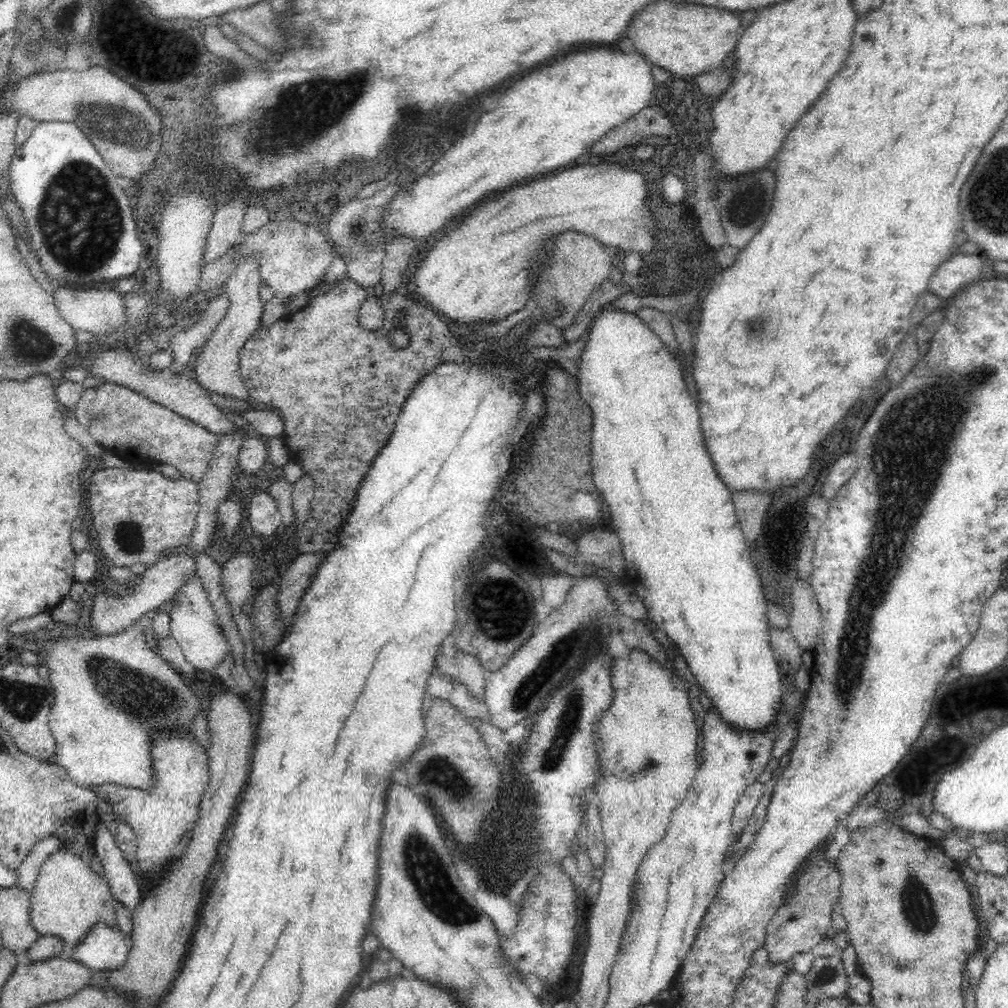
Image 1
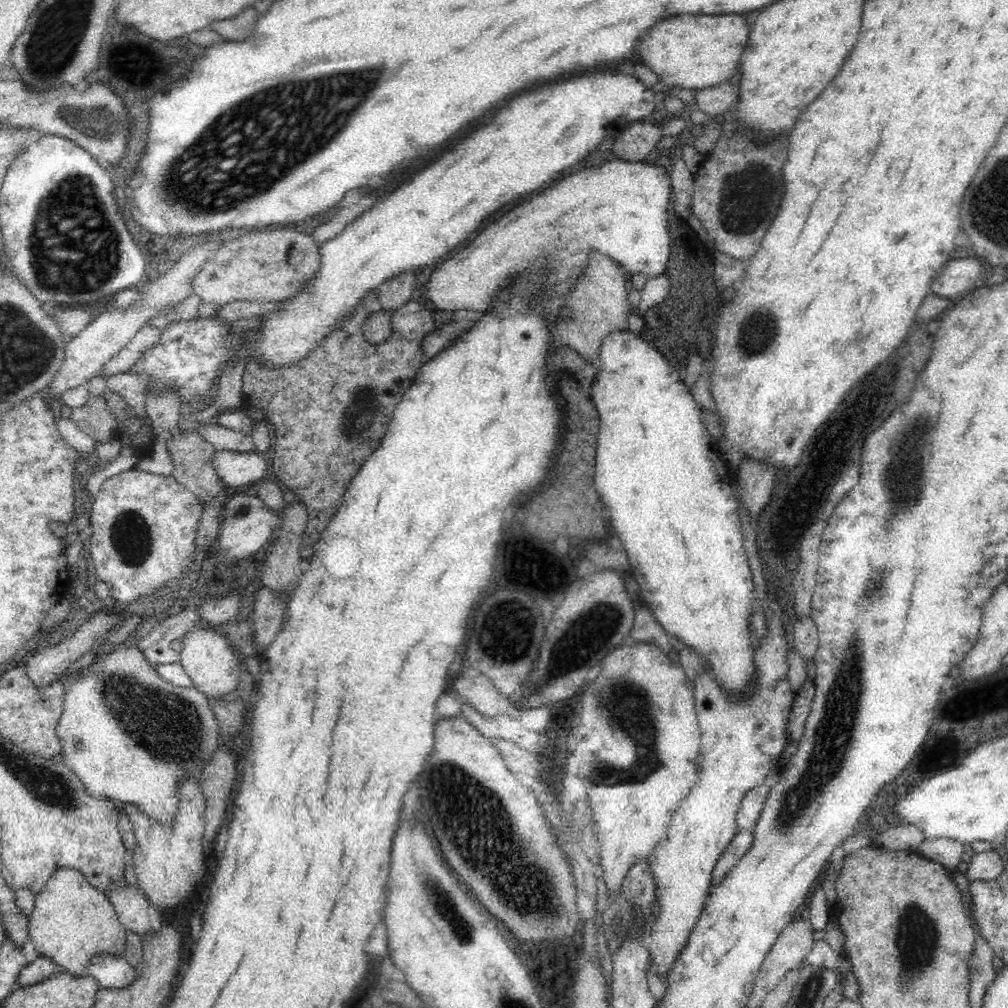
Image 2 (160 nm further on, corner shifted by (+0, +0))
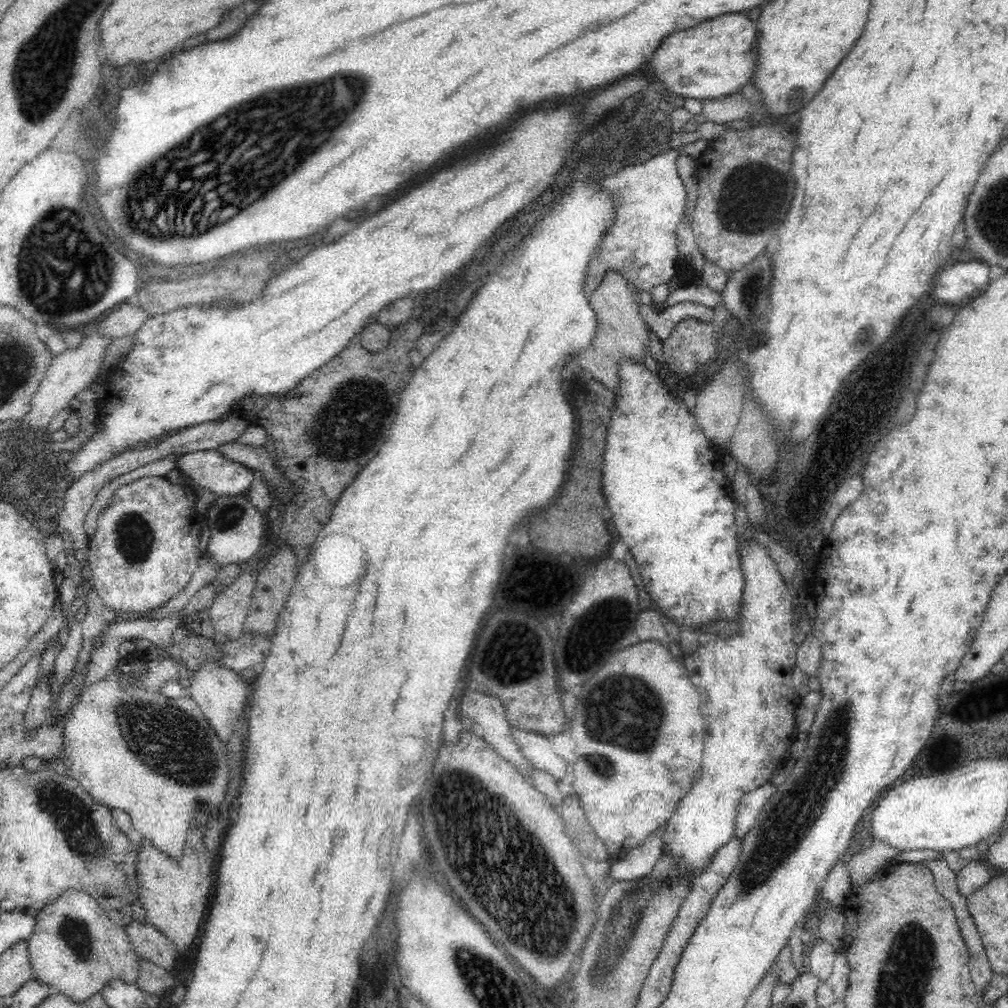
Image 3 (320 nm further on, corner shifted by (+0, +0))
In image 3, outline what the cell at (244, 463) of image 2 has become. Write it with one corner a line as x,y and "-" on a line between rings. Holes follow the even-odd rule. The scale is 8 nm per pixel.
219,450
181,456
176,459
174,470
216,498
245,495
255,476
250,469
227,459

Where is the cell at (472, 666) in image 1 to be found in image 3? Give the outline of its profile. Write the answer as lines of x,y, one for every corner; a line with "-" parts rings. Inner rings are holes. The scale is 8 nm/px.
465,690
463,697
460,699
460,703
457,706
459,712
472,720
473,727
483,739
500,755
504,760
512,762
520,774
524,776
530,776
530,772
534,770
531,762
524,756
522,749
513,737
513,731
509,720
507,719
506,713
502,703
494,696
484,695
480,691
472,692

